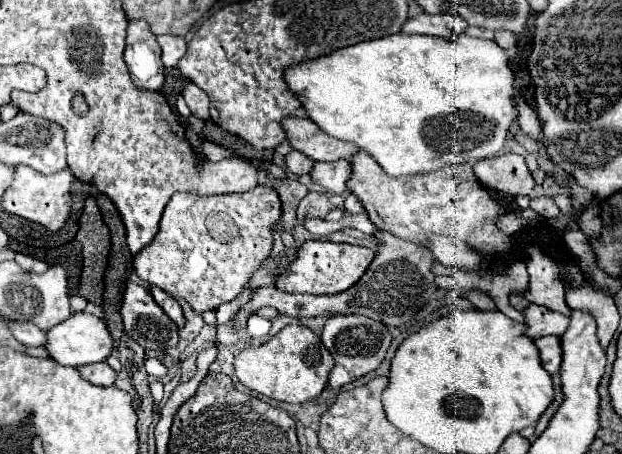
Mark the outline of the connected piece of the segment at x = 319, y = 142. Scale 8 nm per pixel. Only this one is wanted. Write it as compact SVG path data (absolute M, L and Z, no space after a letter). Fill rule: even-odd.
M283 118L281 128L291 148L303 152L307 158L315 162L333 162L341 158L351 160L351 154L359 152L359 148L351 146L351 142L327 138L327 134L323 134L319 126L313 126L309 118Z

